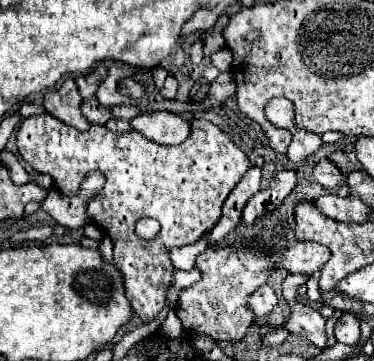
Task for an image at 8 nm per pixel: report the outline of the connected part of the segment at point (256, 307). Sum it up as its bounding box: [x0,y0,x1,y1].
[247,286,277,318]

